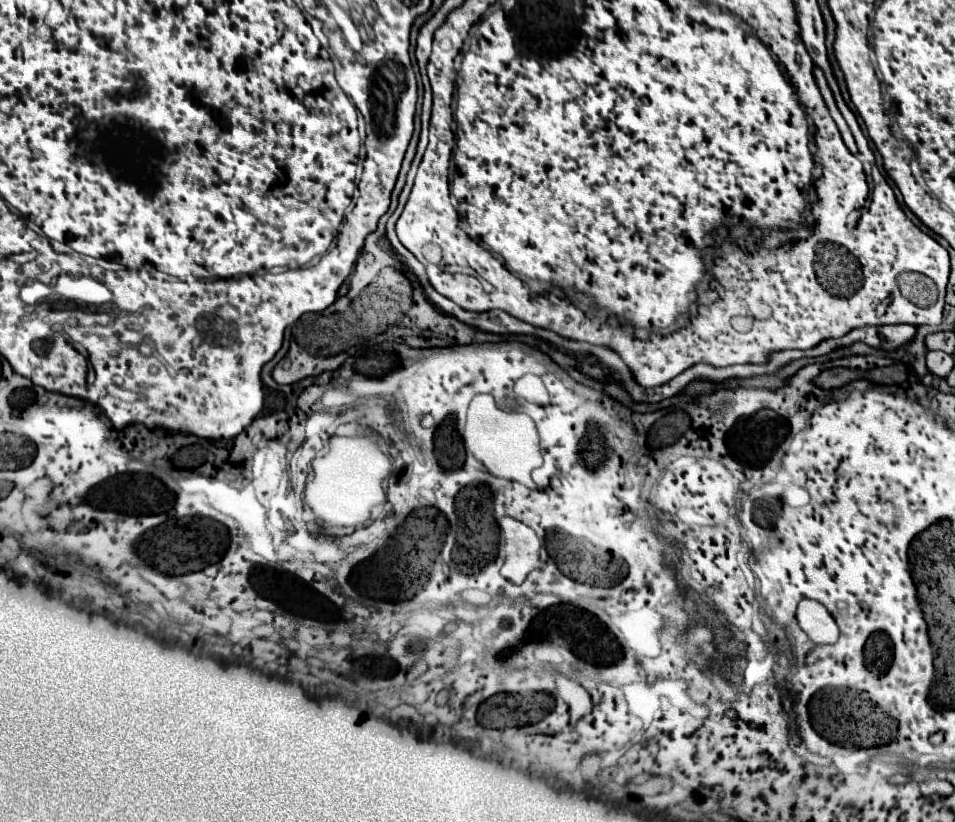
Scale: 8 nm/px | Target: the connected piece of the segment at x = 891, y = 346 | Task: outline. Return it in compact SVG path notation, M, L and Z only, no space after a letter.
M886 325L886 327L860 327L848 333L846 347L862 341L874 349L896 351L902 345L910 343L916 335L916 327L912 325Z

